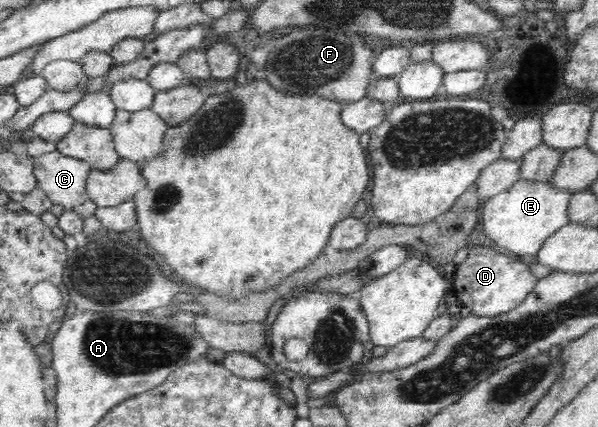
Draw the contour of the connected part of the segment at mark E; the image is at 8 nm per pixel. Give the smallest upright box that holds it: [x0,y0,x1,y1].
[482,179,571,257]

